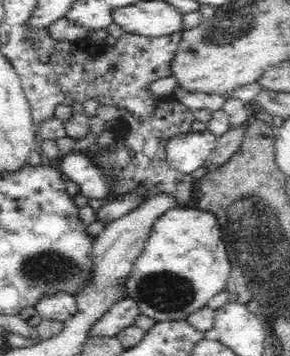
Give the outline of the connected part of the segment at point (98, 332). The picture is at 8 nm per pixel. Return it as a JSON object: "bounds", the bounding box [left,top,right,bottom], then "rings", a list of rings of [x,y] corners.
{"bounds":[89,296,139,337],"rings":[[[127,296],[109,307],[99,321],[93,324],[89,336],[115,337],[126,327],[133,326],[139,315],[137,302]]]}

